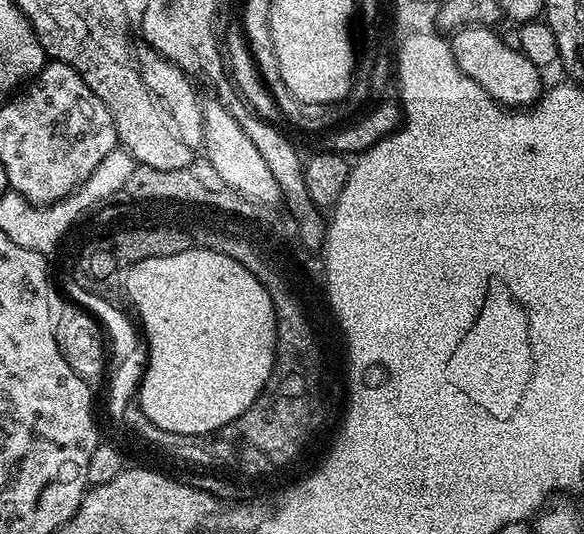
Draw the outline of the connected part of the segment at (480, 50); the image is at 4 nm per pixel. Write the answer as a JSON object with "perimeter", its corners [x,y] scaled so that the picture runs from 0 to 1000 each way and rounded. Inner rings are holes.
{"perimeter":[[[801,47],[796,54],[784,54],[772,69],[776,116],[786,133],[813,148],[813,155],[820,155],[837,182],[846,182],[853,197],[897,206],[914,195],[930,172],[928,131],[902,110],[889,90],[872,86],[854,64],[844,60],[851,58],[827,47]]]}

